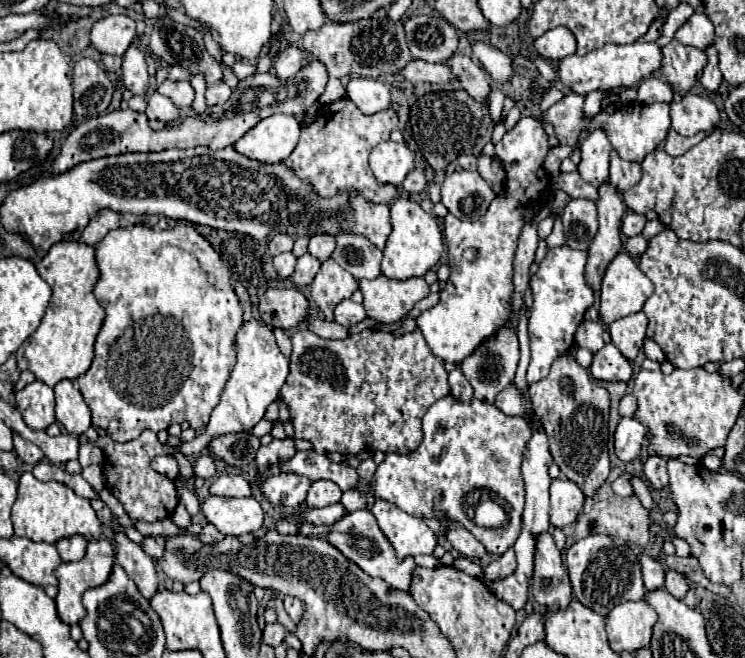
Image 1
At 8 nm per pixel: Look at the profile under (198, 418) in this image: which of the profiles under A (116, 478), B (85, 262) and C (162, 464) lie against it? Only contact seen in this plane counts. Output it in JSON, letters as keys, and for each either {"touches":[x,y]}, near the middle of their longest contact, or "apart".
{"A":{"touches":[133,439]},"B":{"touches":[103,317]},"C":"apart"}

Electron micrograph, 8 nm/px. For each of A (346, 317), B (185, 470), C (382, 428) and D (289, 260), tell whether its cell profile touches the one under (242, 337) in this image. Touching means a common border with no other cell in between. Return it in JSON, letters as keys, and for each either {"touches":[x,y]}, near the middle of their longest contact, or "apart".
{"A":"apart","B":{"touches":[184,455]},"C":{"touches":[286,380]},"D":"apart"}

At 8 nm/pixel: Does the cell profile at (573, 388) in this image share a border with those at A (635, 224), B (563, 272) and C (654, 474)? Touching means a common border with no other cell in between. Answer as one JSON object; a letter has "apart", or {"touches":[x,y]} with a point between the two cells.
{"A":"apart","B":{"touches":[550,368]},"C":"apart"}

